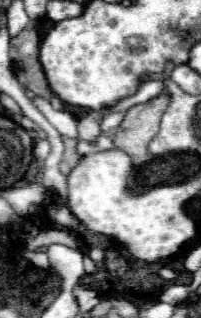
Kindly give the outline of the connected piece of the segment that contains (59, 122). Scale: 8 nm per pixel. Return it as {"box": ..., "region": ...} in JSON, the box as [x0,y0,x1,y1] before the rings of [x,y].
{"box":[31,97,77,139],"region":[[[33,97],[31,103],[47,117],[47,121],[49,121],[63,137],[77,139],[77,119],[75,119],[71,113],[53,109],[53,107],[47,103],[47,99],[43,99],[43,97]]]}

